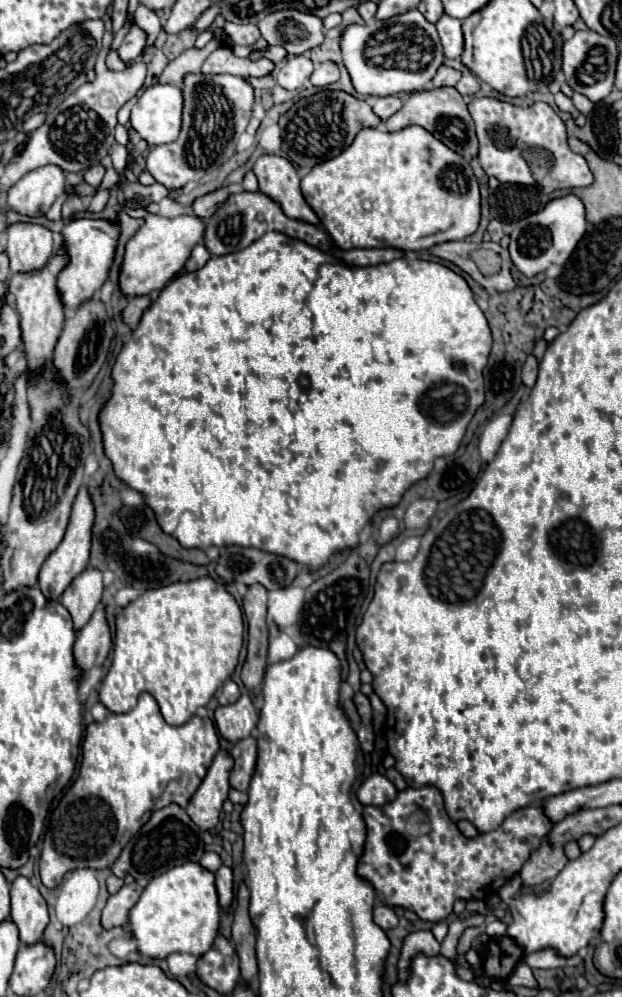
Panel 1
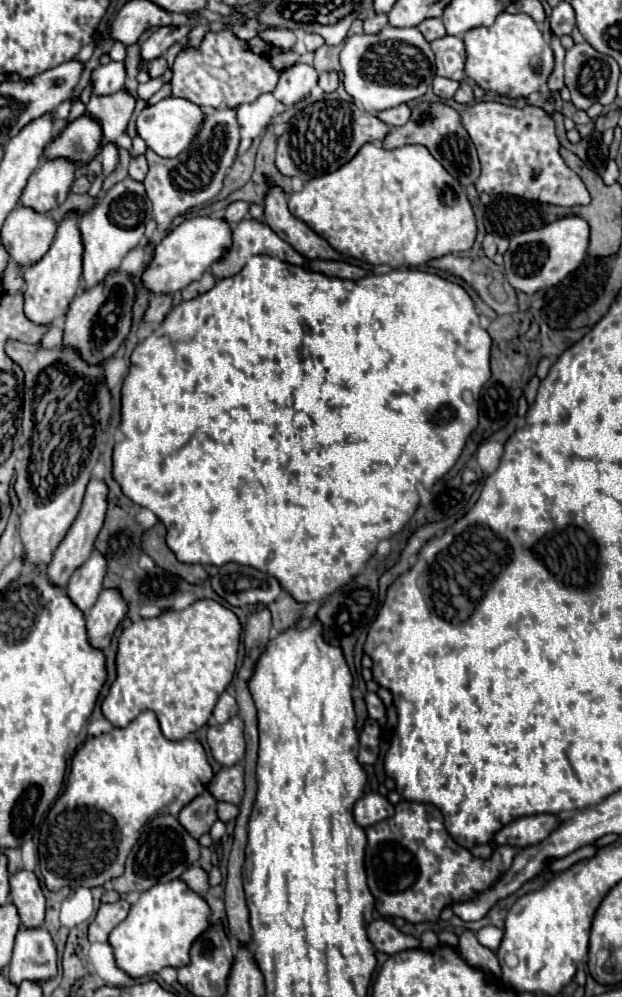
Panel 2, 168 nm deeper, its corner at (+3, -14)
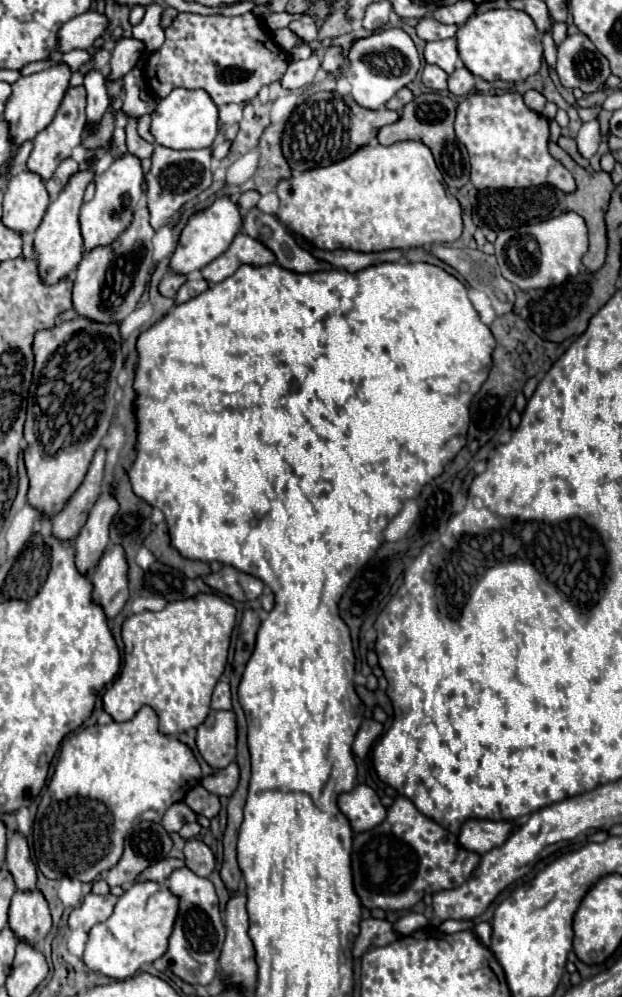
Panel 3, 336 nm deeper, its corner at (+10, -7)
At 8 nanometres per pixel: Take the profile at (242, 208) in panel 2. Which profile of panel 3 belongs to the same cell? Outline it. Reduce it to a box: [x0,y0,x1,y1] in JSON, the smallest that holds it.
[238,190,260,212]

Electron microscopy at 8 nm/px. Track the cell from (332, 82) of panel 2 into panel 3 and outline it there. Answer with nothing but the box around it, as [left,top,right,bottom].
[322,46,344,72]

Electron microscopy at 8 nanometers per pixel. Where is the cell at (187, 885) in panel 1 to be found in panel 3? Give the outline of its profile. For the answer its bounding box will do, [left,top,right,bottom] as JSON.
[84,882,176,980]

